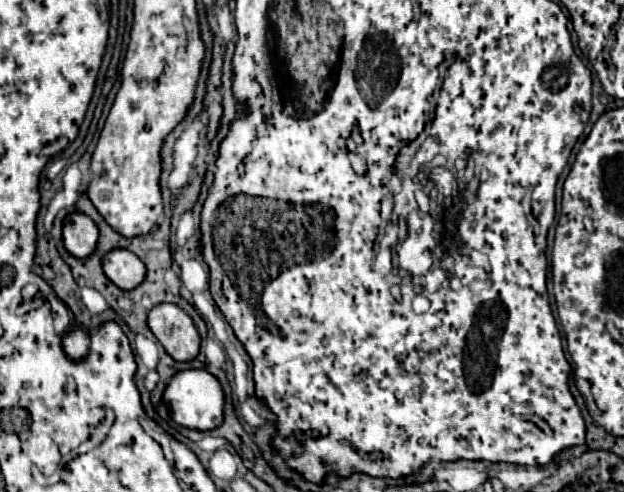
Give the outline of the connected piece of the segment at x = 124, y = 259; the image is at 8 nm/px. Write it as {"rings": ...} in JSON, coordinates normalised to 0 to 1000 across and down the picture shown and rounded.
{"rings":[[[179,508],[167,524],[167,557],[196,589],[215,589],[231,573],[231,533],[208,508]]]}

